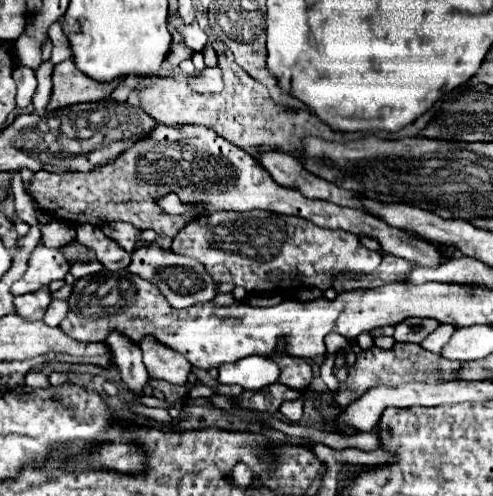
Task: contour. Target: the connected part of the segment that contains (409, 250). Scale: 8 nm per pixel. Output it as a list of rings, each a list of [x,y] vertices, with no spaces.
[[[156,125],[148,139],[132,145],[124,155],[120,155],[112,165],[98,167],[90,173],[72,173],[56,175],[48,171],[38,171],[30,185],[26,187],[28,195],[52,217],[66,223],[110,223],[110,221],[128,221],[138,229],[154,229],[156,233],[174,237],[188,219],[172,219],[156,207],[156,195],[162,195],[162,189],[172,189],[180,195],[184,203],[204,203],[208,213],[212,211],[276,211],[282,215],[296,215],[312,221],[318,227],[344,229],[358,237],[372,237],[380,243],[384,253],[402,257],[416,267],[440,267],[448,257],[438,245],[428,243],[420,237],[412,237],[400,229],[388,227],[384,221],[368,215],[360,209],[340,207],[328,201],[308,199],[300,191],[278,185],[256,159],[216,135],[208,127],[200,125]]]

